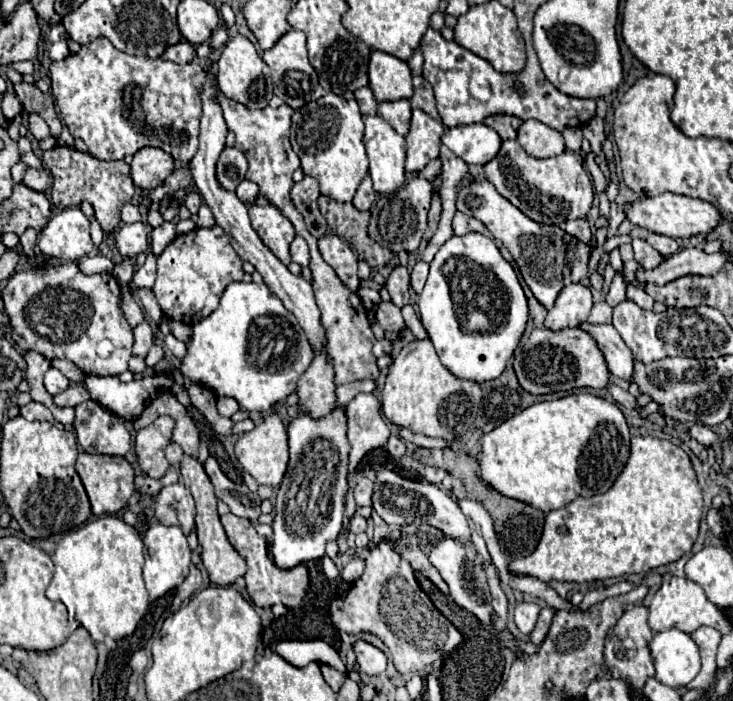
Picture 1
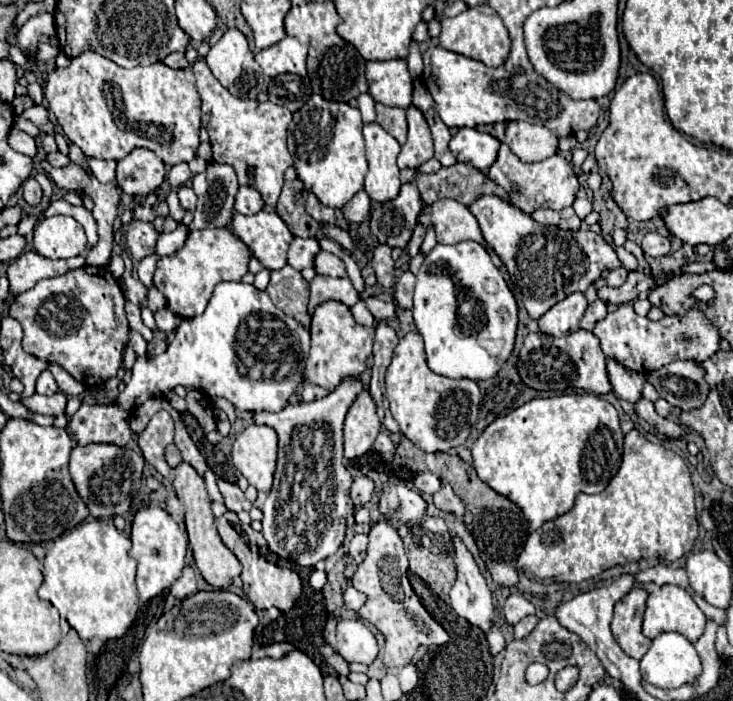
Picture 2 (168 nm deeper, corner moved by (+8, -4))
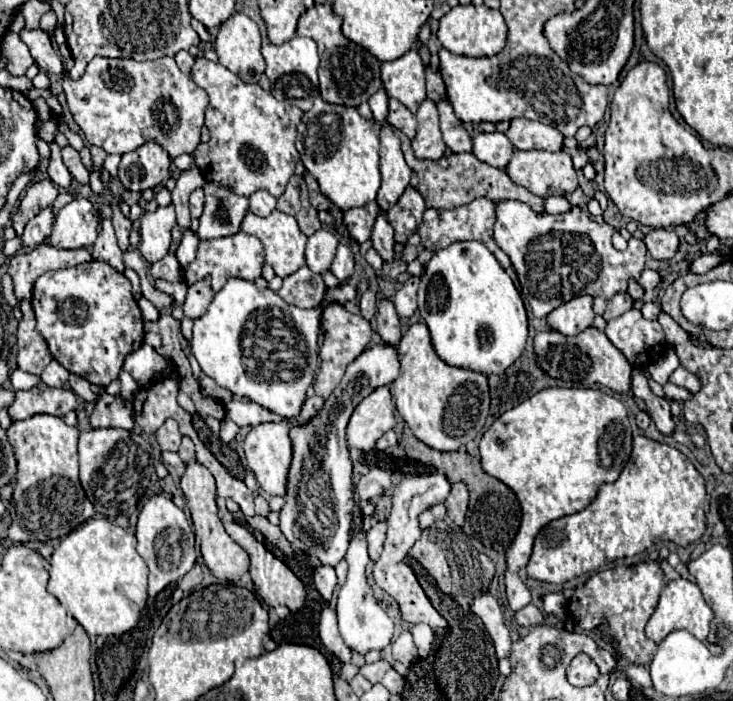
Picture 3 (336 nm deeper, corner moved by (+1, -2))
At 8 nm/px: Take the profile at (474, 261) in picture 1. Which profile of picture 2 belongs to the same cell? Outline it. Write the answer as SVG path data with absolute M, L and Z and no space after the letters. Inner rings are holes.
M460 242L460 244L438 244L422 262L418 272L418 282L414 290L414 324L424 338L426 362L428 366L448 378L470 378L470 380L488 380L496 376L502 364L510 358L516 340L518 308L514 294L504 282L500 270L492 264L490 254L478 242Z

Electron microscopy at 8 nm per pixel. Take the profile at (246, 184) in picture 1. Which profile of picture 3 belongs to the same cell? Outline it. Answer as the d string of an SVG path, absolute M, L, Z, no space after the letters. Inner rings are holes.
M257 190L249 196L251 200L251 212L257 216L269 216L275 210L275 198L267 190Z

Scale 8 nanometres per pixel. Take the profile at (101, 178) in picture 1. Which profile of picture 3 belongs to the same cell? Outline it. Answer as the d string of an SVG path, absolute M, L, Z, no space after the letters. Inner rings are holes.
M115 200L111 202L111 208L113 208L113 228L115 228L115 234L117 234L117 240L119 240L119 248L121 248L121 250L127 250L127 248L129 248L131 222L121 214L119 204L117 204Z

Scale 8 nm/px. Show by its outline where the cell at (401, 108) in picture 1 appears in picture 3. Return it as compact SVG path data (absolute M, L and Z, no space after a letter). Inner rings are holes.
M389 100L389 116L387 116L387 122L391 126L395 126L397 130L401 130L409 140L415 138L415 130L417 130L417 120L415 116L397 100Z

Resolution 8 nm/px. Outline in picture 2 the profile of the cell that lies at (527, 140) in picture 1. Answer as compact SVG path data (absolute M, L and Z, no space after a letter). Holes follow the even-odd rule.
M520 120L508 122L504 142L522 162L540 162L558 150L558 138L548 128Z

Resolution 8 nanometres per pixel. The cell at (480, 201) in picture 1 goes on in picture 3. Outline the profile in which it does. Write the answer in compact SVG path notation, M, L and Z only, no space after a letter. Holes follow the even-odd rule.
M501 200L495 204L495 242L511 258L521 284L521 296L531 304L535 318L545 318L557 306L579 294L609 300L617 292L627 290L627 278L639 278L645 266L643 240L631 238L629 248L619 252L611 244L613 228L605 222L591 220L581 208L567 214L537 216L527 204L517 200Z

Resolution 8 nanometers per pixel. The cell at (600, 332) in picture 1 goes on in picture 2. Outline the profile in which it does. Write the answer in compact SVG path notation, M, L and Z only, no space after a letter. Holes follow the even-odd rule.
M610 358L608 360L608 376L610 376L612 388L620 400L628 400L628 402L636 404L642 398L642 388L646 384L644 374L632 372Z

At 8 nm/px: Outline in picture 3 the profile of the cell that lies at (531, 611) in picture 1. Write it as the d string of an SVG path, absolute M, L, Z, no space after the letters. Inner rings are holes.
M547 388L535 394L535 398L529 398L527 402L515 406L515 410L507 410L507 414L501 414L483 434L479 450L483 470L515 492L523 512L519 534L511 544L511 550L507 550L507 572L505 572L507 600L511 610L517 612L523 606L531 604L531 592L517 576L517 570L529 562L537 532L551 520L581 512L597 496L601 484L611 484L619 478L631 454L631 424L627 418L627 408L617 398L605 394L603 390Z

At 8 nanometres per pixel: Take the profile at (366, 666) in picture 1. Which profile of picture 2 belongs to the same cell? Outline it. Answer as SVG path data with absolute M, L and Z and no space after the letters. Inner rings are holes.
M358 616L338 620L336 624L336 650L346 658L348 662L362 662L372 664L378 654L378 642L370 626L360 620Z

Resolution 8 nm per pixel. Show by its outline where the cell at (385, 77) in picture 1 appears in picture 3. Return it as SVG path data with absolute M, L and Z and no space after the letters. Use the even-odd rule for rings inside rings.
M415 48L397 60L383 62L381 80L387 96L399 100L413 114L425 100L425 66Z

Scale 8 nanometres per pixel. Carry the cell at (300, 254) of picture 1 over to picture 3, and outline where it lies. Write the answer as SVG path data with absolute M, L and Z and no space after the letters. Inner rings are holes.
M321 228L317 230L313 236L309 236L307 246L305 246L305 262L309 266L309 270L321 274L329 270L329 264L335 256L335 248L337 248L337 238L331 230Z

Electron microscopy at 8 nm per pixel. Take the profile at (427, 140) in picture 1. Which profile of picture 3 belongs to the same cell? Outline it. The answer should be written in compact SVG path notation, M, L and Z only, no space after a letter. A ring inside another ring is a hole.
M425 100L419 110L417 110L417 136L413 138L411 146L413 152L419 160L439 160L447 146L441 140L441 130L439 130L439 114L437 106L433 100Z

